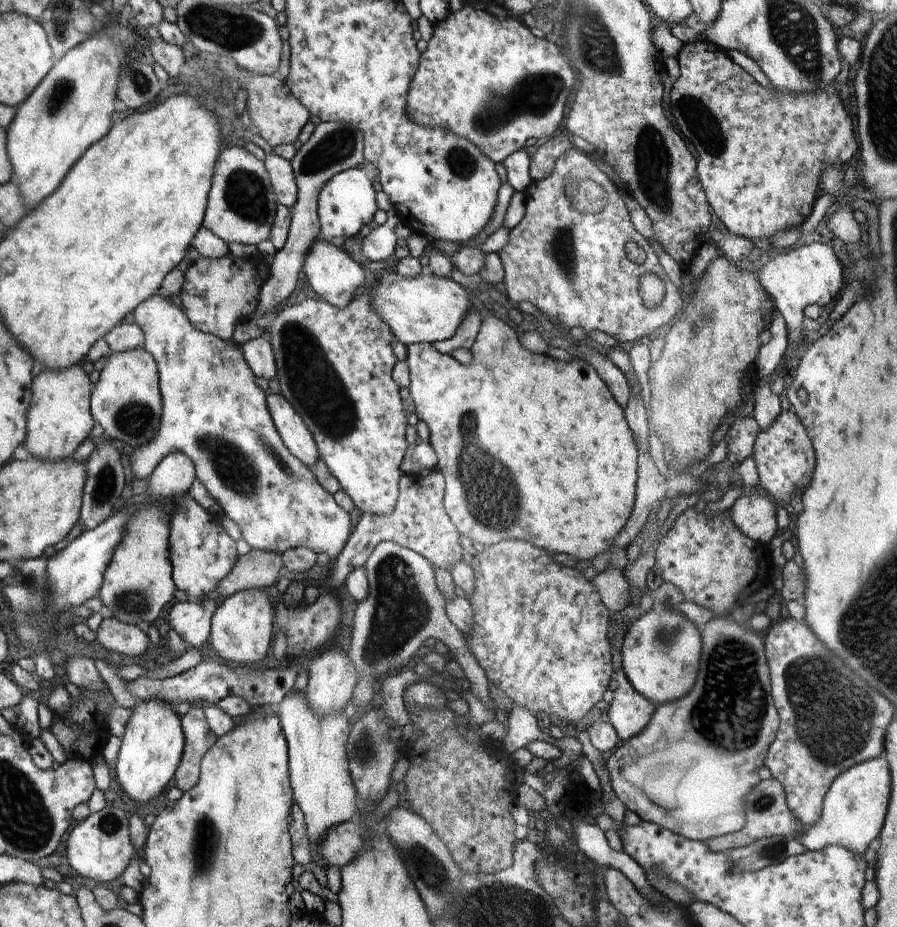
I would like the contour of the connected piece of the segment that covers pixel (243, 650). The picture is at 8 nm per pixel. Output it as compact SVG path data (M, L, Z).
M262 589L236 591L216 608L211 618L209 638L214 652L222 660L230 664L242 664L246 668L248 664L258 664L264 660L276 630L275 608L266 596L268 595Z

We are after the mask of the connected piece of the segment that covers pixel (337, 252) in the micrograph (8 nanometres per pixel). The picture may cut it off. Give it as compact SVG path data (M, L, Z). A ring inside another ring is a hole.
M324 238L314 240L314 244L310 246L310 250L304 258L302 271L312 286L312 290L315 290L321 299L326 300L328 304L332 304L338 310L344 310L350 304L356 290L363 286L364 280L366 280L363 267L355 262L341 247L326 242Z

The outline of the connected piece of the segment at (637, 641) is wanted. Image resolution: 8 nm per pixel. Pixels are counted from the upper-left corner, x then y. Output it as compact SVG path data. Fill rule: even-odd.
M669 604L660 613L651 609L629 624L620 648L622 670L638 694L657 705L669 703L692 690L702 648L700 628Z

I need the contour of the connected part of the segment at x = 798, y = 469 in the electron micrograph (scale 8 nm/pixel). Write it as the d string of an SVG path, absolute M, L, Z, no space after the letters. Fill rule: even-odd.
M782 410L768 430L760 431L753 446L753 457L760 489L780 505L791 502L795 498L796 489L805 489L816 466L811 437L793 410Z

